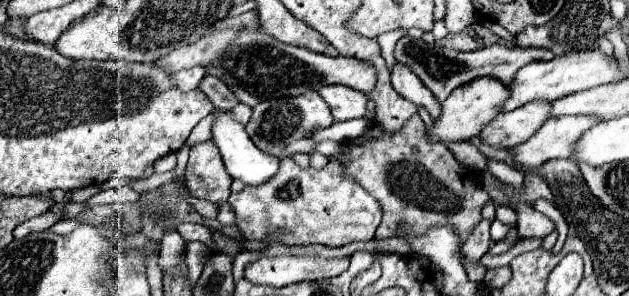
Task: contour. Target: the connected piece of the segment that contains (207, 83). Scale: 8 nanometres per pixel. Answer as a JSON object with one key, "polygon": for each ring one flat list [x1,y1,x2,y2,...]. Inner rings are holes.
{"polygon":[[204,76,204,80,200,82,200,90,212,100,216,110,226,112,238,104,238,100,230,92,230,88,222,80,218,80,216,76]]}

